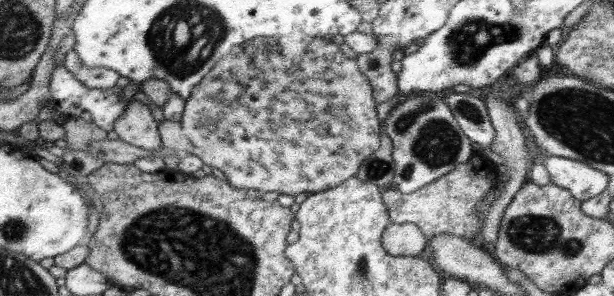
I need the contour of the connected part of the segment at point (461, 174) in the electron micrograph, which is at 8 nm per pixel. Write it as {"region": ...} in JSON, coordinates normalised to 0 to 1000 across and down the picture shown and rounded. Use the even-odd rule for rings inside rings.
{"region":[[[775,514],[762,544],[749,551],[723,595],[674,649],[658,655],[645,635],[625,639],[622,676],[632,706],[637,753],[678,757],[697,818],[712,794],[730,791],[777,824],[777,807],[787,774],[787,750],[783,750],[783,730],[775,703],[808,628],[808,588],[811,588],[808,568],[808,537],[798,537],[783,514]]]}

